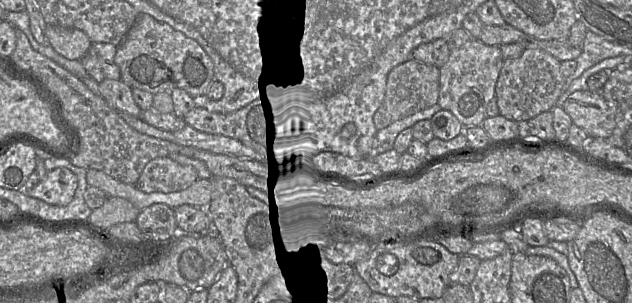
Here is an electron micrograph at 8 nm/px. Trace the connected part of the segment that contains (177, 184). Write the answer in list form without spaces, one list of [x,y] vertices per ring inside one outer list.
[[[159,157],[147,163],[135,186],[144,193],[172,193],[187,189],[198,179],[193,166]]]

